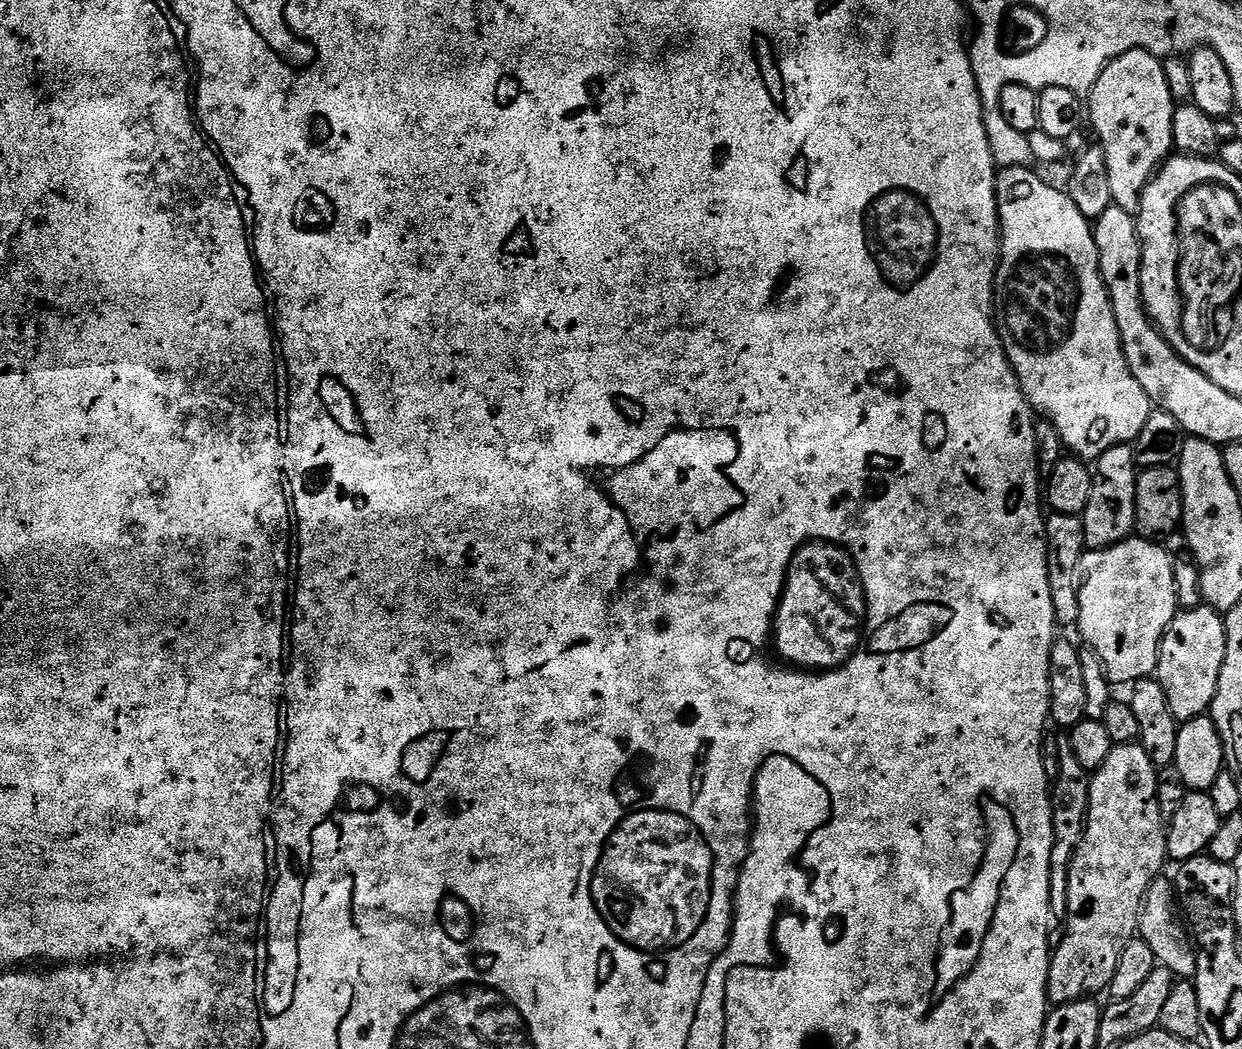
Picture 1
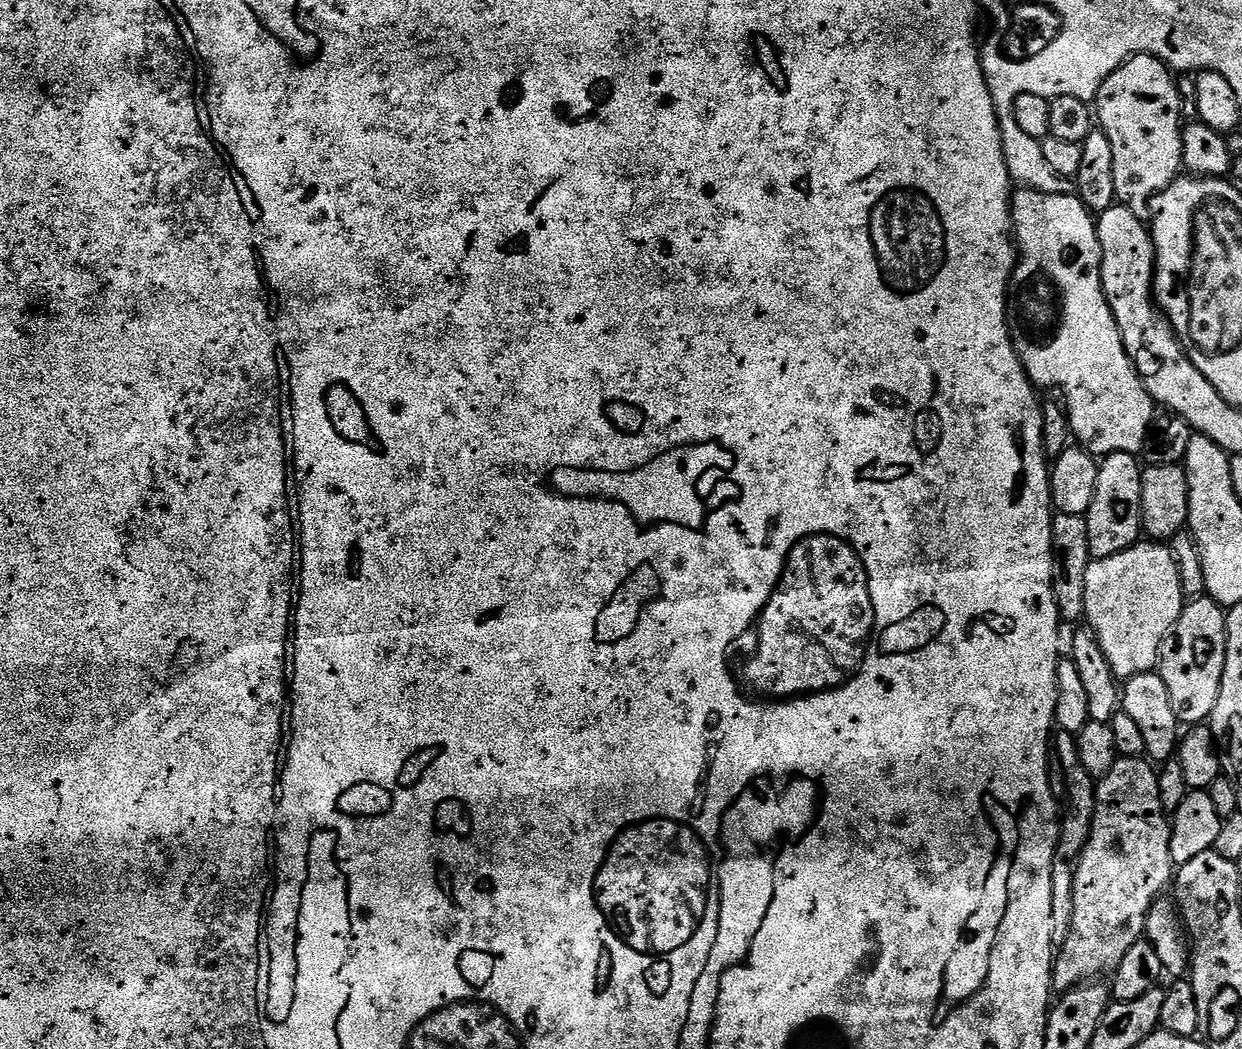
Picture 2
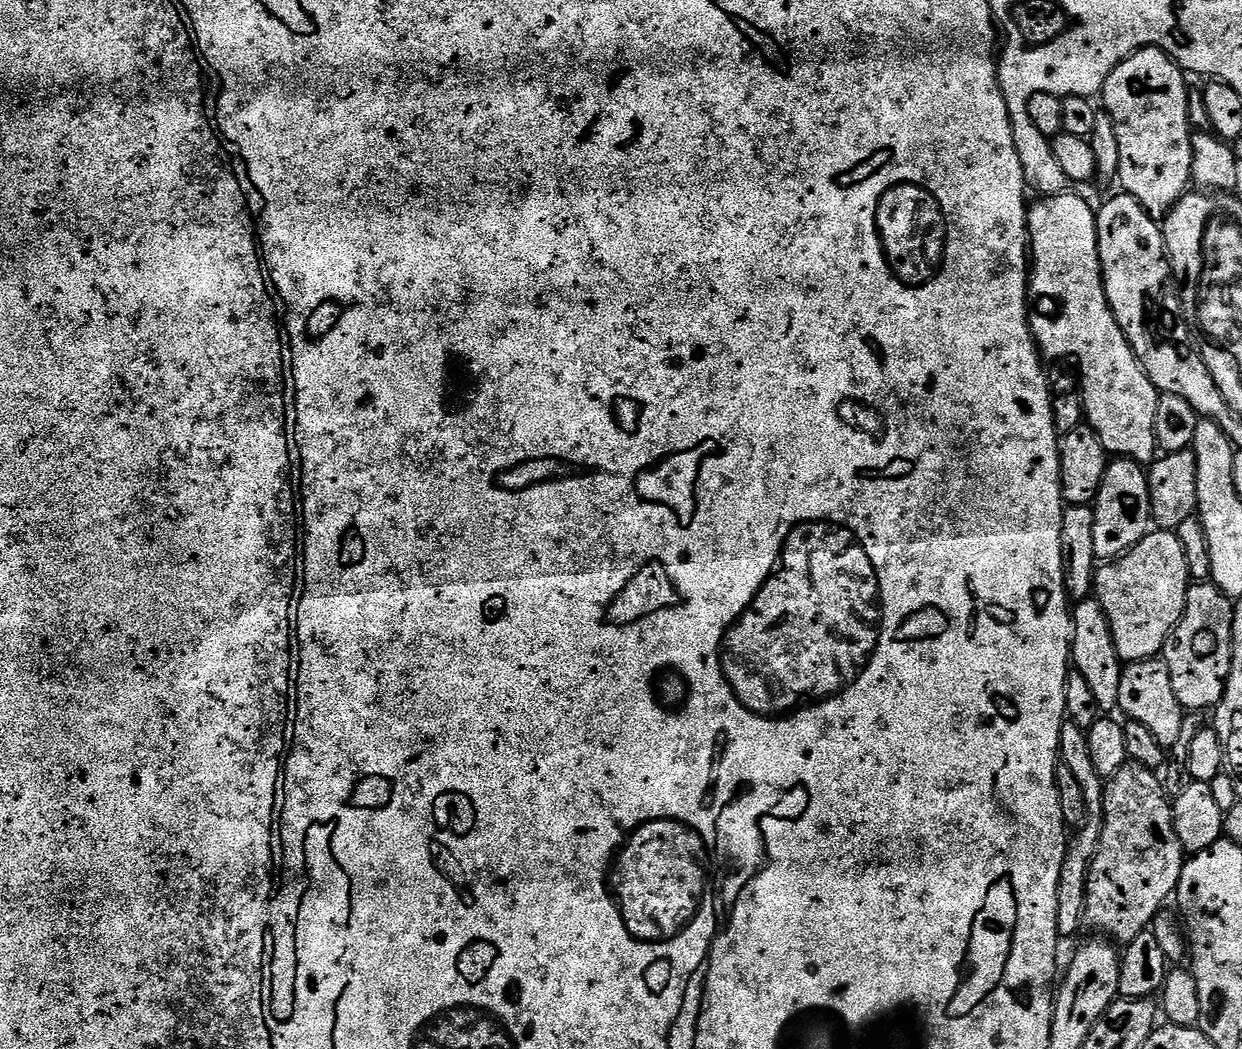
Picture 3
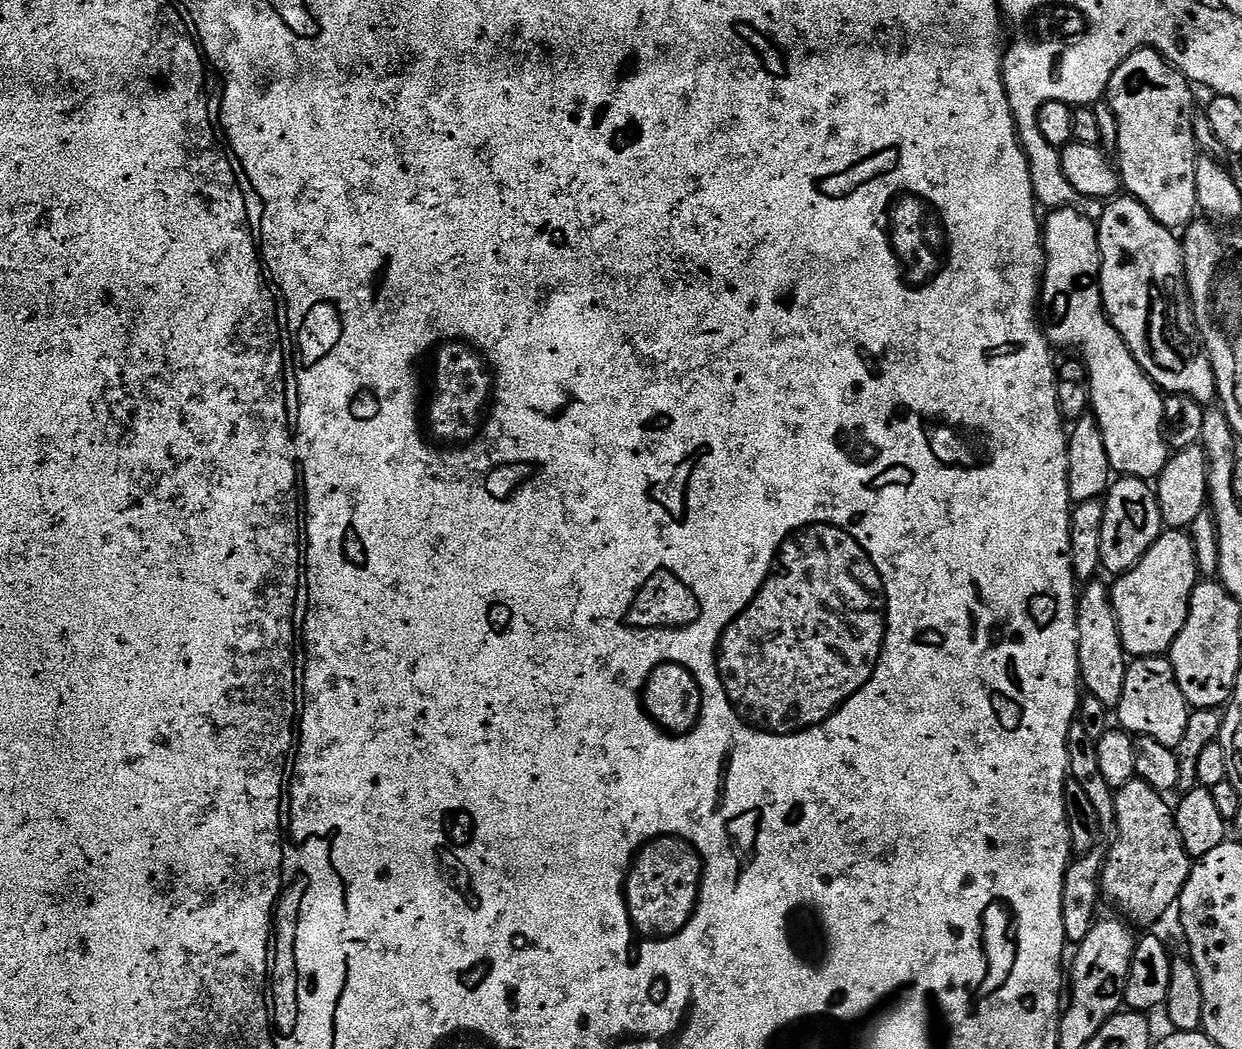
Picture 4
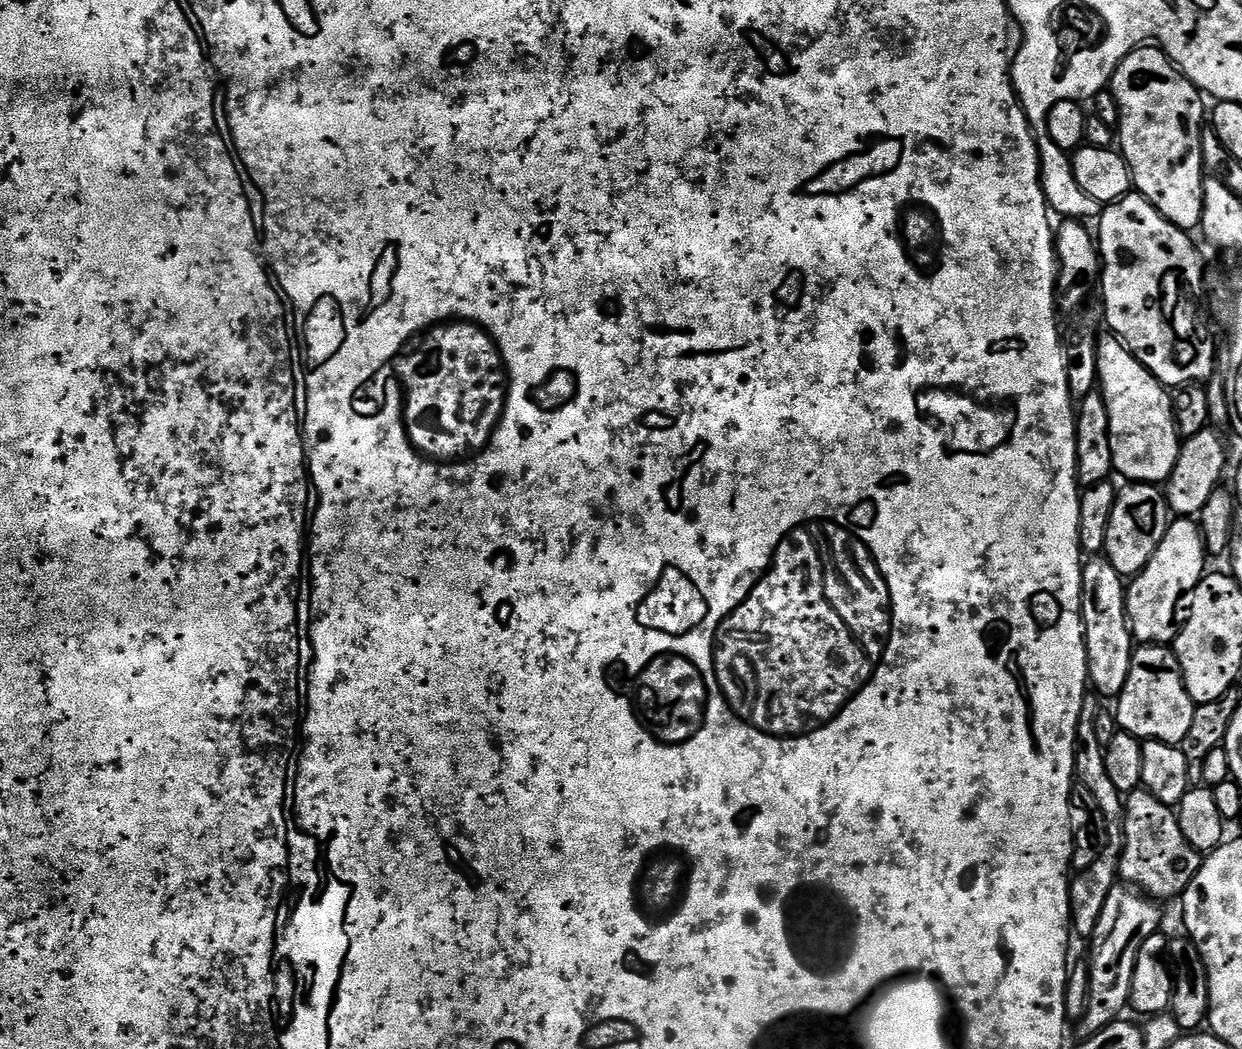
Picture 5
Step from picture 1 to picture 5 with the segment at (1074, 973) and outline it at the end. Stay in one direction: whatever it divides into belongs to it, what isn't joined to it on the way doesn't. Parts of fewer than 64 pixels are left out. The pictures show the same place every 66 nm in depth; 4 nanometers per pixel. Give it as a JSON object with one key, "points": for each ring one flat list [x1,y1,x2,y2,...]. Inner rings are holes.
{"points":[[1147,790,1127,793,1122,831,1119,879,1160,902,1171,896,1183,897,1186,886,1198,874,1202,856,1186,842,1175,811]]}

